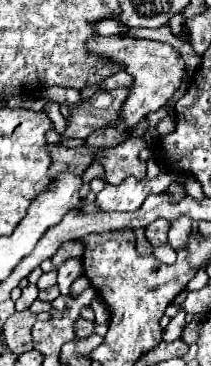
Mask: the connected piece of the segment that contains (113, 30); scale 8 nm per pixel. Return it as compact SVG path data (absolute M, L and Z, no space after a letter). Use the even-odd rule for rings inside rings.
M104 19L95 23L94 29L97 34L102 36L119 35L128 31L128 28L119 20L113 19Z

